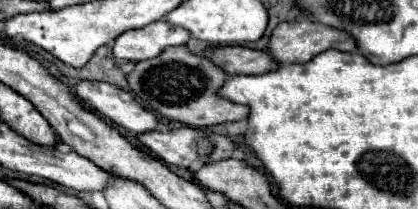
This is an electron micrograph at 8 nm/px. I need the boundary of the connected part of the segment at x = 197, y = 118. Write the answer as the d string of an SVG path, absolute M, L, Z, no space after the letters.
M182 47L164 49L158 57L136 63L134 71L128 73L126 79L134 95L144 105L170 121L180 121L190 127L210 127L226 121L240 121L248 115L248 107L236 105L216 95L218 87L226 81L226 73L212 65L212 61L192 55Z

